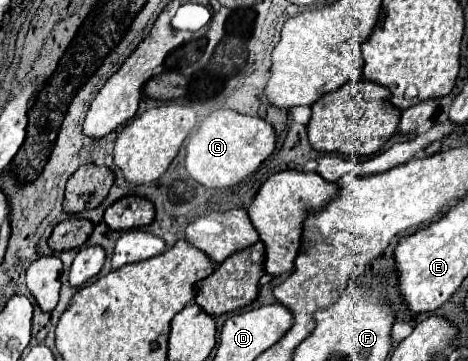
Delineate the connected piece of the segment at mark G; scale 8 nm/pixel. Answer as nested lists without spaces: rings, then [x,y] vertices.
[[[221,108],[211,112],[201,122],[197,132],[189,136],[185,168],[193,180],[207,188],[229,188],[253,174],[263,164],[263,160],[273,154],[275,144],[277,136],[267,120]]]

